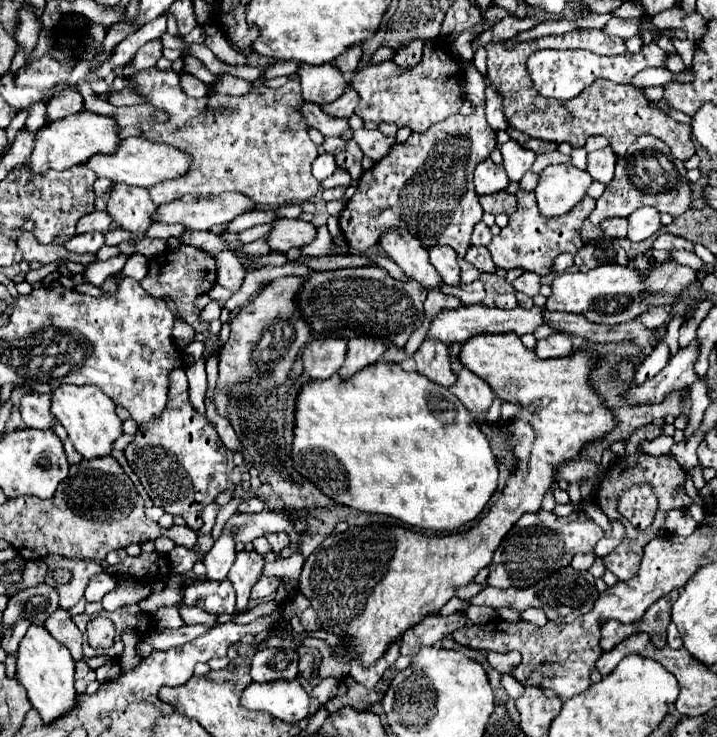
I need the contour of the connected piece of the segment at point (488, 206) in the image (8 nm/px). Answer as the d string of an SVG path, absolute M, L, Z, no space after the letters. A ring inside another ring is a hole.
M501 190L497 194L487 194L487 196L479 196L479 202L483 206L483 212L491 212L491 214L513 214L517 208L517 198L515 194L509 194L507 190Z

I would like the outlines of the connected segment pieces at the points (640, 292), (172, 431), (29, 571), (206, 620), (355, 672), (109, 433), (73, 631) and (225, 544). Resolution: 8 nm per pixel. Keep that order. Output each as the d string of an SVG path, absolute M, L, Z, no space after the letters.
M665 262L651 266L647 276L639 276L633 268L619 264L605 264L585 272L563 272L551 284L551 296L547 298L547 310L563 310L573 314L583 314L589 322L595 324L621 324L631 322L643 312L655 306L671 306L677 302L679 294L687 290L697 280L697 272L689 266L677 262Z
M183 366L175 368L169 374L169 400L167 400L165 412L161 412L157 420L139 424L135 438L125 446L123 454L129 466L133 468L133 472L139 476L153 504L173 516L181 516L185 524L195 532L203 526L203 518L201 518L203 508L211 504L215 496L227 488L227 448L221 442L215 426L205 416L195 412L195 408L191 406L189 394L187 394L187 376Z
M29 560L23 570L23 580L19 584L11 584L7 588L7 596L15 596L17 592L21 592L25 588L41 584L45 580L45 574L47 574L47 564L43 560Z
M179 604L179 614L185 620L185 624L215 624L215 616L209 616L207 612L201 612L201 608L193 608L187 604Z
M393 642L393 646L389 646L385 650L385 656L381 656L377 662L373 662L371 666L363 666L359 660L351 664L351 676L359 682L359 684L365 684L367 688L373 688L379 678L383 676L383 672L397 660L399 656L399 642Z
M61 384L61 388L55 388L55 392L51 394L51 414L59 420L59 424L63 424L67 436L73 440L75 450L87 460L111 454L113 440L117 440L123 434L113 400L105 396L99 388L93 388L89 384Z
M57 608L45 622L45 628L61 642L65 644L69 650L71 650L71 656L75 660L79 660L83 656L81 652L81 644L83 644L83 634L79 632L79 628L73 624L71 616L67 610L63 608Z
M221 532L211 552L203 558L203 564L207 566L207 578L209 580L225 580L233 562L235 562L235 540L231 532Z

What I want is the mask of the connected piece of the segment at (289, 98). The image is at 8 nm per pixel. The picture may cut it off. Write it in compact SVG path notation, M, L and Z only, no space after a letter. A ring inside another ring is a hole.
M151 68L143 74L133 76L141 84L139 90L135 90L139 96L147 100L147 104L163 108L171 120L167 124L141 124L143 138L155 140L155 142L167 142L175 148L183 148L183 152L189 152L193 156L193 172L187 172L181 176L181 180L173 180L169 184L155 184L151 188L153 202L157 206L179 200L185 194L223 194L223 192L239 192L251 198L255 204L301 204L305 200L311 200L317 194L319 182L311 174L311 164L317 158L317 146L311 142L307 134L307 124L299 116L299 108L303 104L299 80L289 80L281 88L267 88L259 86L253 88L247 96L229 96L229 94L207 94L201 100L189 98L179 82L179 74L173 70L157 70Z

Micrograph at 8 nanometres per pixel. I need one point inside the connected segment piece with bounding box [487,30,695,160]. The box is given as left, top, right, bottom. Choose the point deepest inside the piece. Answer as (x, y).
(620, 112)

